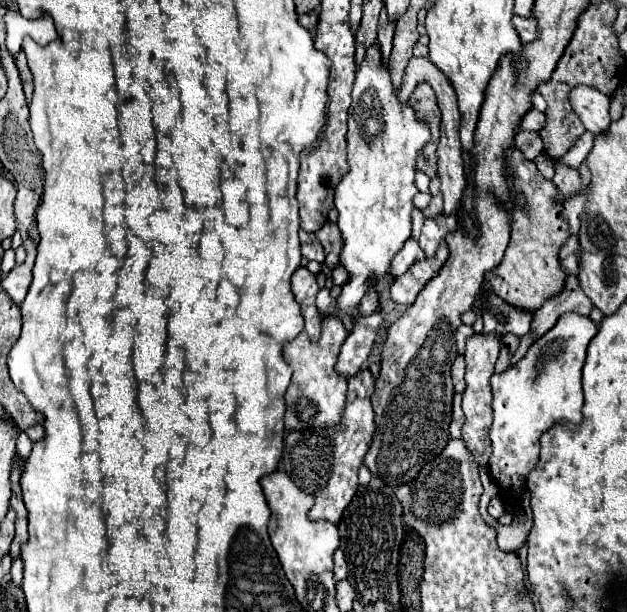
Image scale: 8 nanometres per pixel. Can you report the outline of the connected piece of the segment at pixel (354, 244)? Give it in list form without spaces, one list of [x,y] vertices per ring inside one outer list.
[[[368,46],[368,52],[364,60],[360,62],[356,70],[356,82],[352,90],[352,106],[350,106],[350,118],[348,118],[348,164],[350,172],[338,182],[334,204],[338,210],[338,228],[344,236],[344,248],[340,254],[342,266],[348,270],[350,280],[342,286],[342,294],[336,300],[342,310],[352,314],[358,310],[358,302],[366,294],[368,286],[366,280],[370,274],[376,276],[376,292],[382,292],[390,284],[390,260],[396,256],[396,252],[404,246],[404,242],[410,238],[410,212],[414,210],[412,198],[418,192],[414,186],[414,164],[420,148],[430,140],[430,126],[426,126],[424,120],[418,118],[412,106],[402,104],[398,100],[398,94],[394,92],[390,74],[382,62],[380,46]]]

